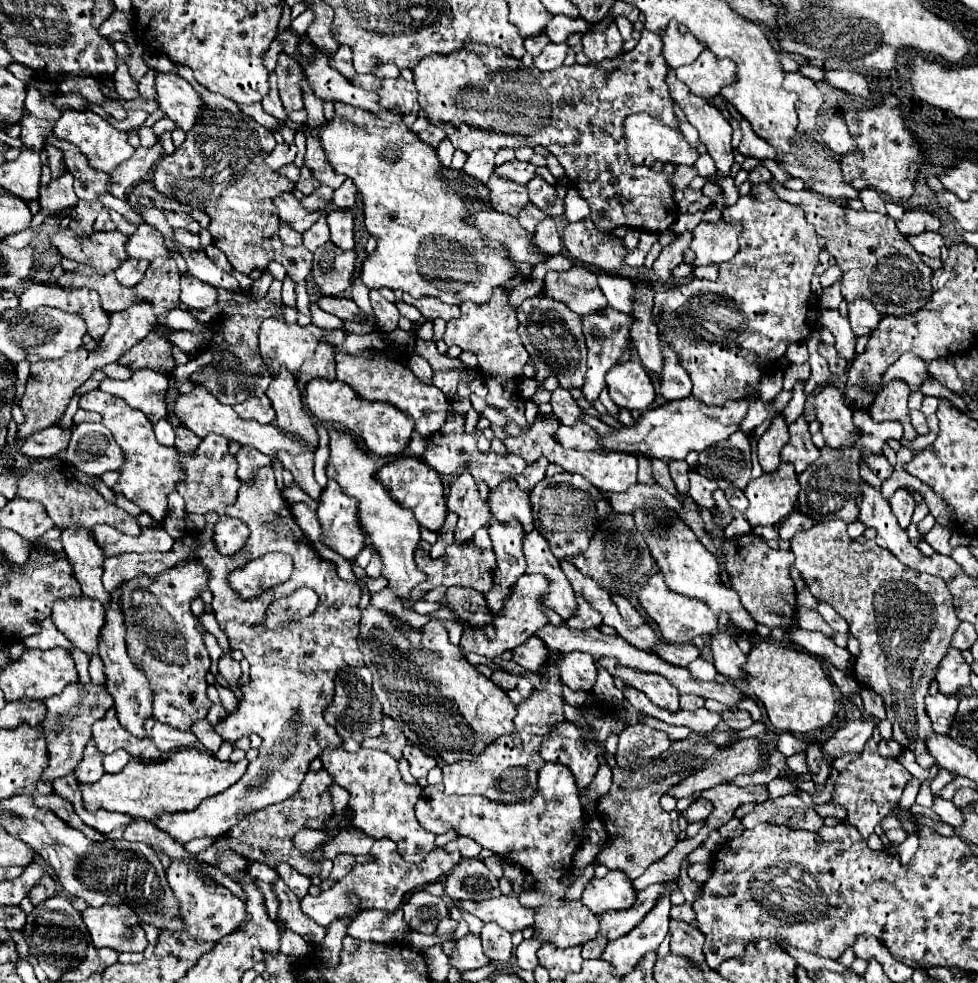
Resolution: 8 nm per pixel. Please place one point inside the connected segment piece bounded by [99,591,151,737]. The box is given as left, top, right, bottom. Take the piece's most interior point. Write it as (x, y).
(125, 682)

